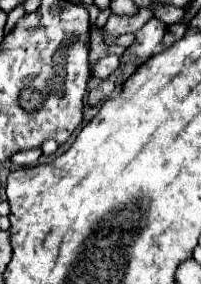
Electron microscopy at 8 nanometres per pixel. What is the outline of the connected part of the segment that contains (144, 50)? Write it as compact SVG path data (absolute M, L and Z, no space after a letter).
M149 19L139 31L137 31L137 39L135 43L129 47L135 55L143 57L143 59L149 59L151 55L163 51L163 45L161 45L161 39L167 31L167 25L163 25L161 21L157 19Z

